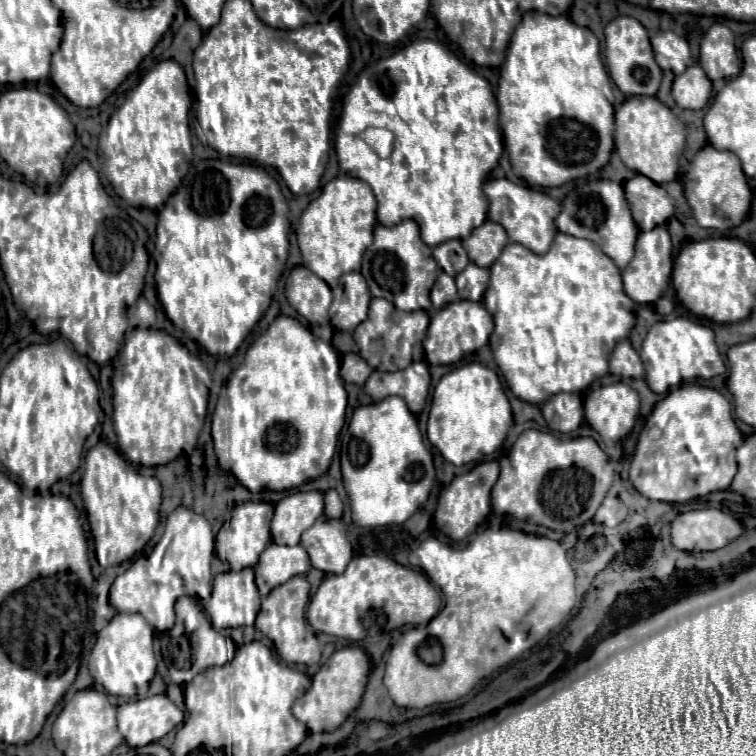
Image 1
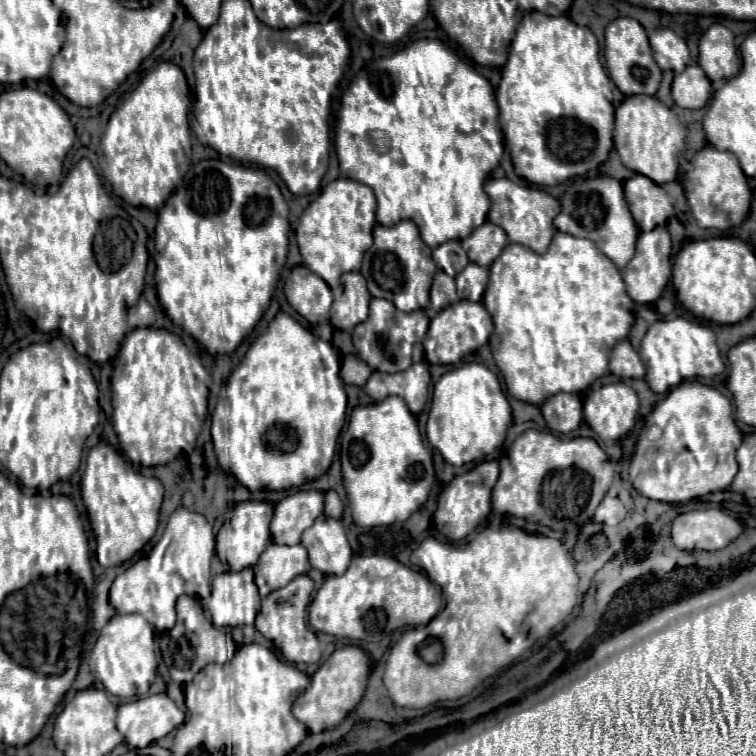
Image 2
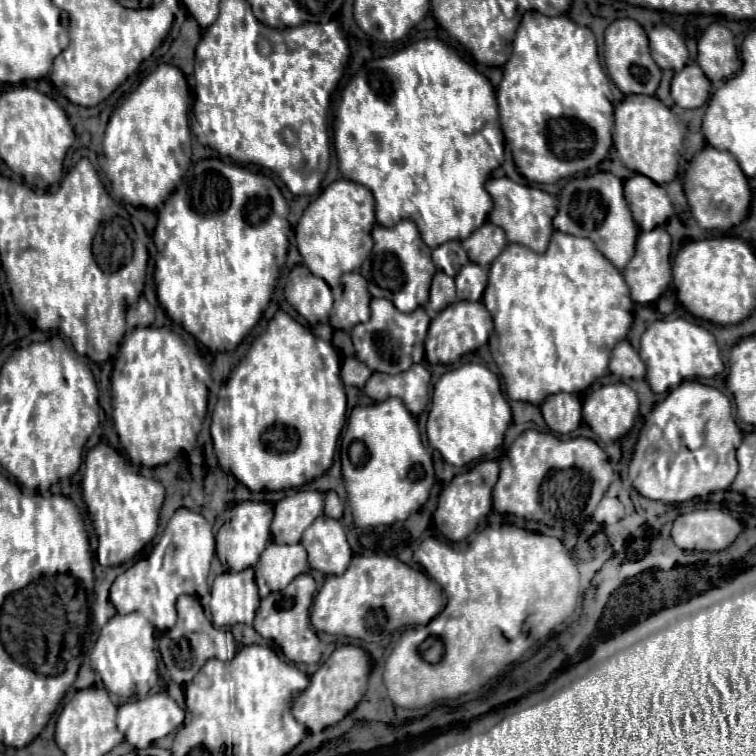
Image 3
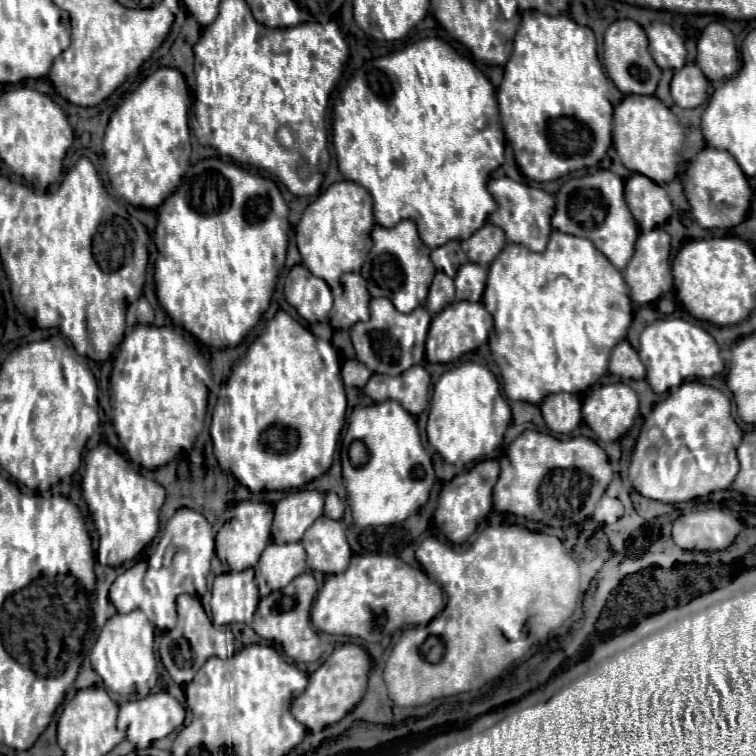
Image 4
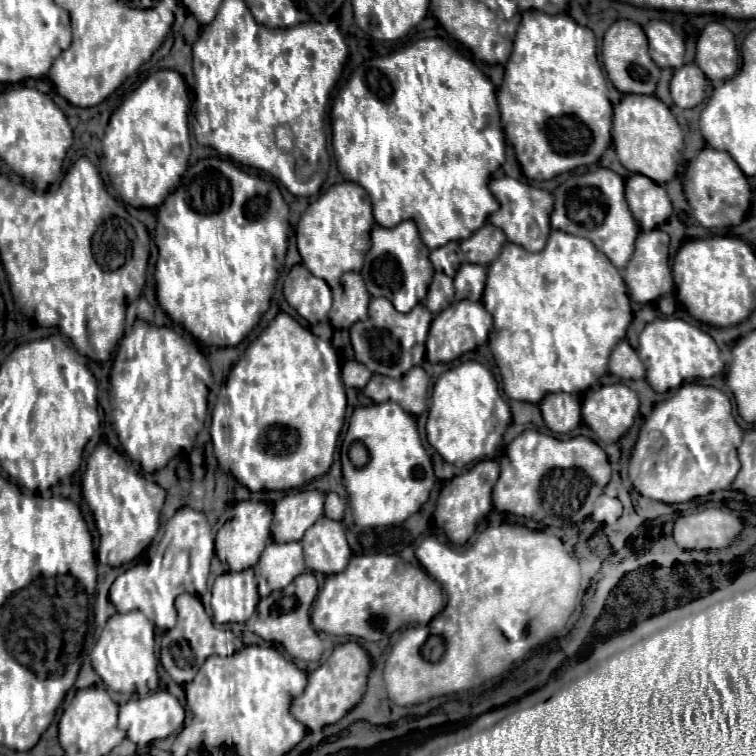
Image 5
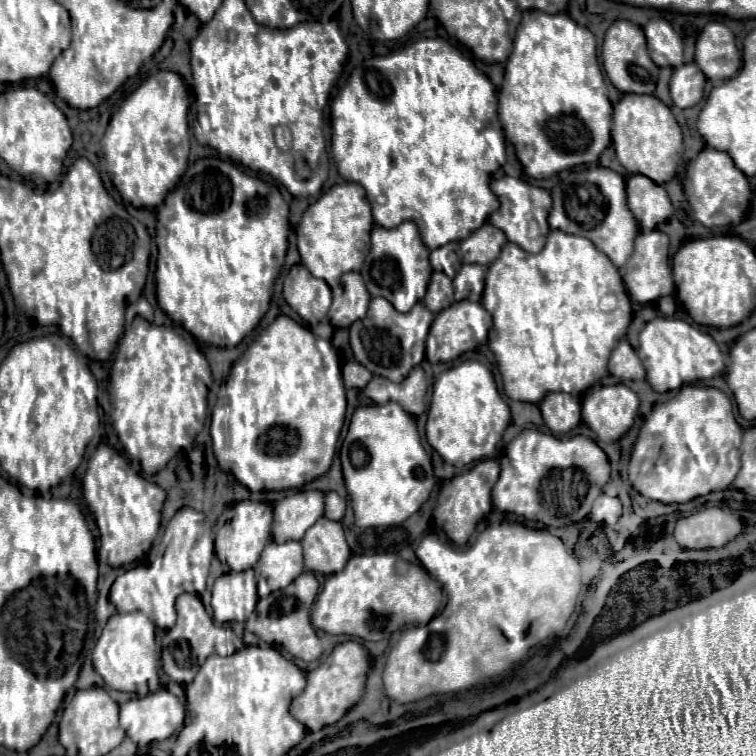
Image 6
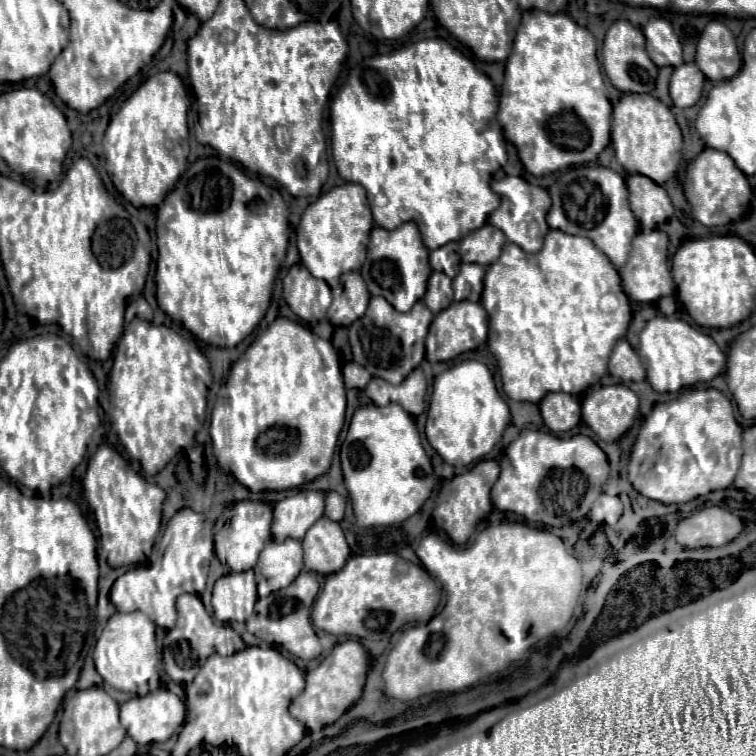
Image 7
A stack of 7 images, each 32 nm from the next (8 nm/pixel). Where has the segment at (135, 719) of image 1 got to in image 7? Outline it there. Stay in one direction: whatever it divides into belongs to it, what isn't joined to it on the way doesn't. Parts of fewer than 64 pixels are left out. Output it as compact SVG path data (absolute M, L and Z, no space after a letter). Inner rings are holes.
M160 688L142 698L130 698L128 702L124 702L120 706L120 724L126 728L128 736L136 744L146 746L152 742L166 742L182 726L184 714L186 714L186 708L184 708L182 700L176 694L172 694L170 690Z

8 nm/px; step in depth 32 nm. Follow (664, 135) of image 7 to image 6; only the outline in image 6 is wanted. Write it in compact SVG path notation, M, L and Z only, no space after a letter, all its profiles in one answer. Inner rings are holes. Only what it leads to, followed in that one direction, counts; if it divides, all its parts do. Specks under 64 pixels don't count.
M624 94L614 106L612 144L620 164L632 174L644 174L656 184L666 184L674 178L678 156L682 154L682 130L666 104L656 96Z

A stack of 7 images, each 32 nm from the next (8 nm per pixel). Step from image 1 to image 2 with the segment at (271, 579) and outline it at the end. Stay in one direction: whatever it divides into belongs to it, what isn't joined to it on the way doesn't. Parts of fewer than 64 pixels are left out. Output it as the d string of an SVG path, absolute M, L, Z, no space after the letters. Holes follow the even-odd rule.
M270 544L256 564L256 570L264 576L270 590L282 588L294 576L306 574L310 570L308 552L302 544L296 546L278 546Z

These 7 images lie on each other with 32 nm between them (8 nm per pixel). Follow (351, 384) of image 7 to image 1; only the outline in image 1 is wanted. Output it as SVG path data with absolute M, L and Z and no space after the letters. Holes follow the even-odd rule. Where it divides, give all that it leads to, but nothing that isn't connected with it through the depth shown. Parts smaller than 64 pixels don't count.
M350 352L350 354L344 354L344 356L342 356L340 374L342 374L344 382L364 386L366 378L372 374L372 368L368 366L368 362L366 362L362 356Z

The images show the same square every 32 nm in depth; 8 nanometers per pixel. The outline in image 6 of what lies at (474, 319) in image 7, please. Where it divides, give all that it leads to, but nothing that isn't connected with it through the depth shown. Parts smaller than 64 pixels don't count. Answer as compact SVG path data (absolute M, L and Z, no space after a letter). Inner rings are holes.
M462 300L450 304L446 310L438 312L426 340L426 360L428 362L450 362L456 360L460 354L478 348L480 344L486 342L488 330L492 326L492 316L486 312L486 308L478 302Z

